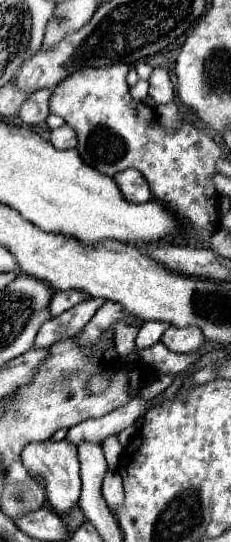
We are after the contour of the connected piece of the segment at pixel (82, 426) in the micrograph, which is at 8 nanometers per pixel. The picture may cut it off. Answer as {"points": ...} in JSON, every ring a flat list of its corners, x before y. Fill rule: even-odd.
{"points":[[134,398,132,402,128,402,126,406,108,412,106,416,100,418,88,418,76,426,72,426,66,434,66,440,72,442,74,446,78,446,80,442,96,442,102,444,108,436,116,436,120,434,126,426,134,424,142,414,146,414,150,408,154,406,152,400,140,400]]}

